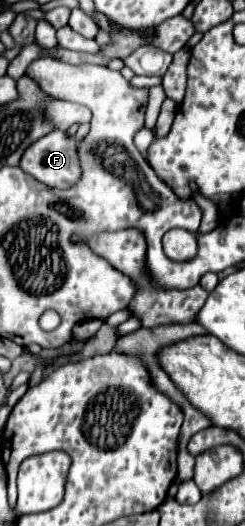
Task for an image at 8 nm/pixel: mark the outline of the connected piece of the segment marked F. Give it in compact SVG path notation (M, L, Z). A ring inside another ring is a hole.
M58 130L36 140L24 152L20 166L50 188L70 188L82 174L76 140Z

